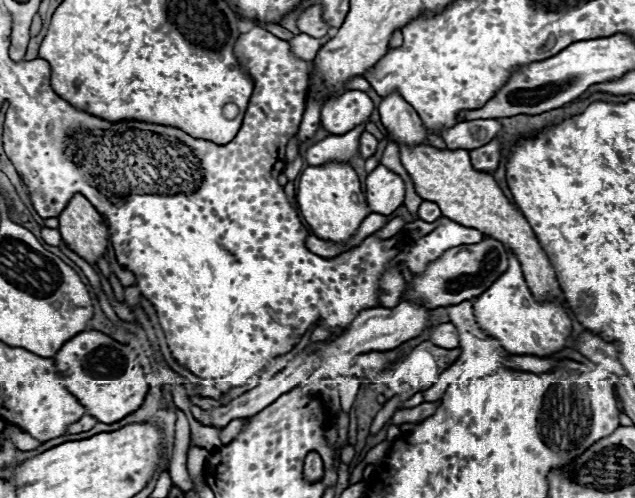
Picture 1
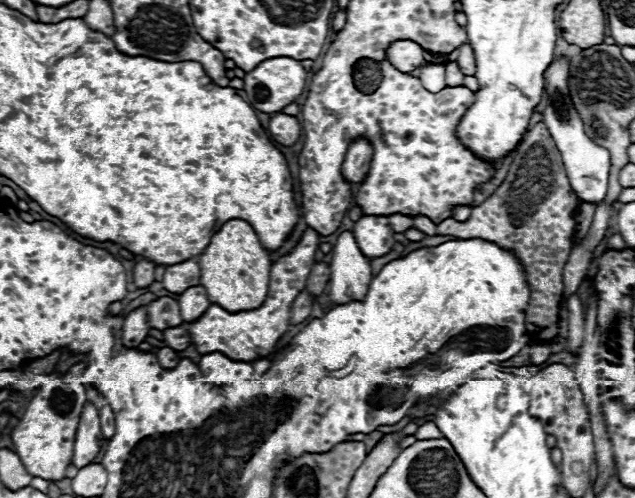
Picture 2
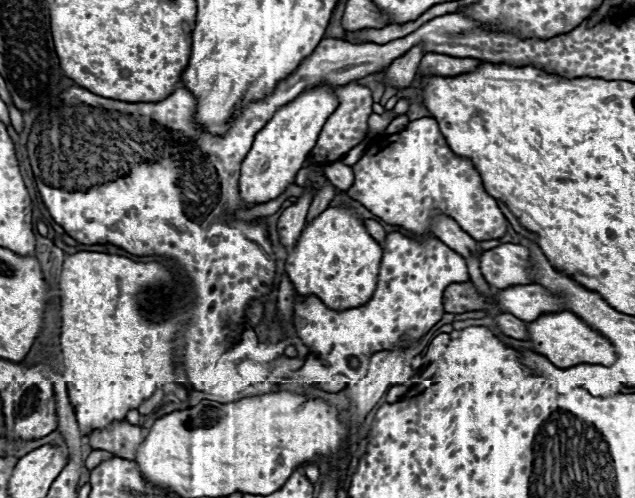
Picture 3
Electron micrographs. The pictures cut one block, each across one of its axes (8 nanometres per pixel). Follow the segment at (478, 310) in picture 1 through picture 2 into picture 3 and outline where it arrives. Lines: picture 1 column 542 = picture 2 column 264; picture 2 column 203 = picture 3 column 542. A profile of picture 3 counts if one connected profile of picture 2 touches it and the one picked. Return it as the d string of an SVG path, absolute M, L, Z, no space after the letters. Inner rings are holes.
M552 312L542 314L538 320L528 322L530 342L538 350L538 354L546 356L558 368L574 368L578 364L598 364L598 366L612 366L616 362L616 348L604 338L600 332L590 328L572 312Z

